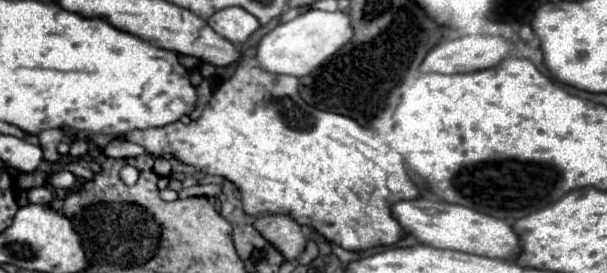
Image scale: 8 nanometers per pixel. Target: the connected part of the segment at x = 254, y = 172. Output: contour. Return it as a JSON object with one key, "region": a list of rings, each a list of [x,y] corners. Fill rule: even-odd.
{"region":[[[239,64],[233,76],[217,86],[197,122],[187,126],[173,122],[163,128],[133,130],[119,138],[143,146],[151,156],[175,154],[183,164],[205,174],[223,176],[243,192],[243,210],[249,216],[261,216],[265,212],[289,214],[301,226],[317,230],[331,244],[351,252],[393,246],[403,240],[405,234],[399,230],[399,222],[391,218],[391,202],[399,202],[399,198],[419,198],[419,190],[405,170],[403,156],[377,138],[373,130],[359,126],[347,116],[323,112],[303,102],[297,90],[297,78],[267,74],[255,66]]]}

